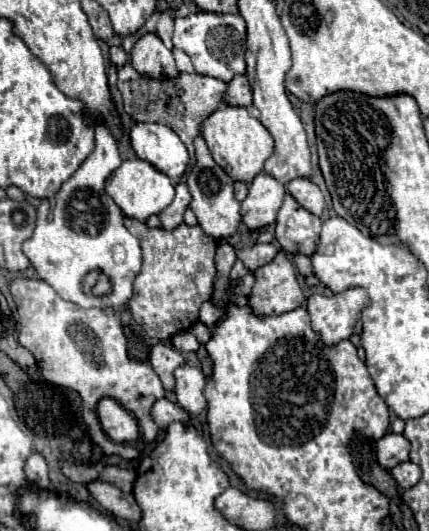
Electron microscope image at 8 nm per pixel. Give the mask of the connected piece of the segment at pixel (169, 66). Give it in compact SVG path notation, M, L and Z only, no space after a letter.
M144 34L132 48L132 66L146 78L176 78L174 54L156 34Z

